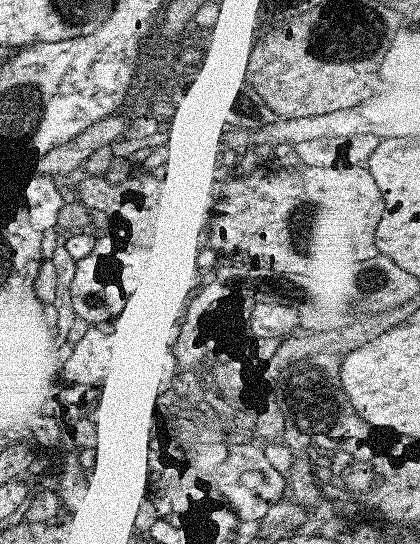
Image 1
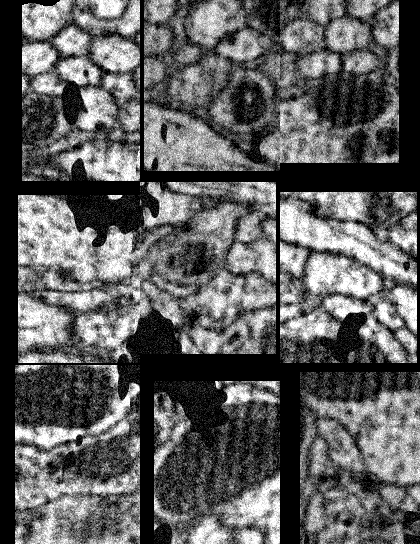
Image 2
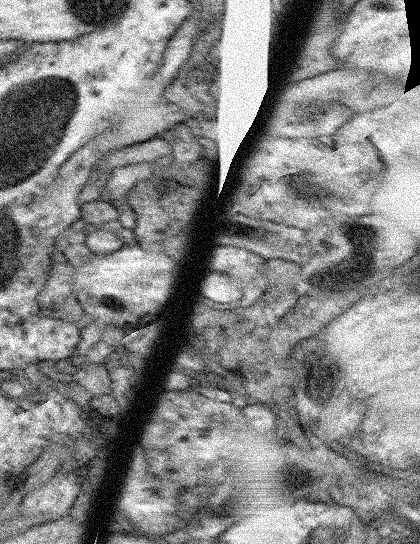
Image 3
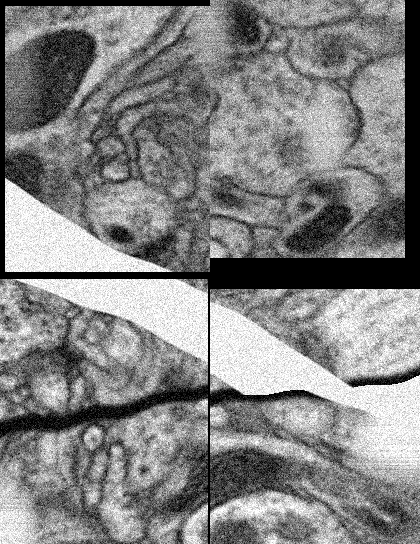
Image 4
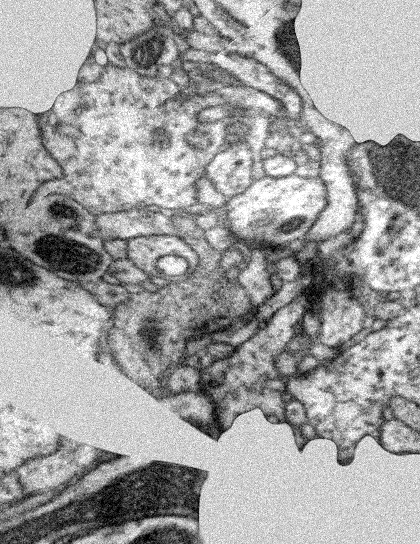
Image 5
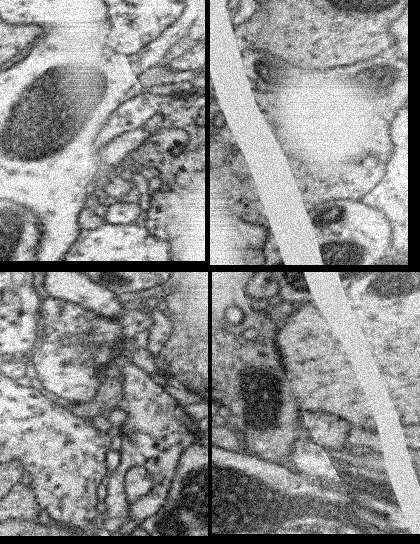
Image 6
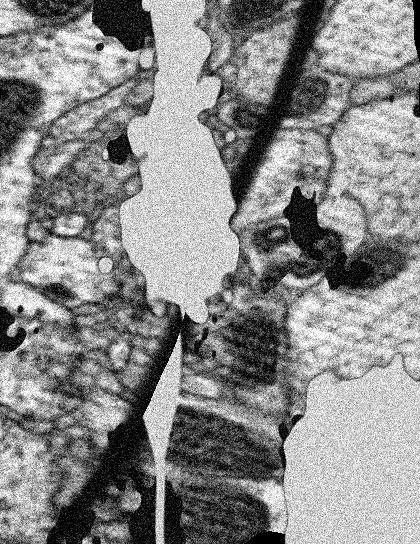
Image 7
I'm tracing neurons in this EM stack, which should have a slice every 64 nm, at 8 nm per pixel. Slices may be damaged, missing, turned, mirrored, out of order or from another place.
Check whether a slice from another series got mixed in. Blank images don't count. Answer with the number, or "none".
2

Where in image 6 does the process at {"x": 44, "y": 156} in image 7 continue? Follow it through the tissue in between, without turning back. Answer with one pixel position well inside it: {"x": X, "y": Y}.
{"x": 113, "y": 153}

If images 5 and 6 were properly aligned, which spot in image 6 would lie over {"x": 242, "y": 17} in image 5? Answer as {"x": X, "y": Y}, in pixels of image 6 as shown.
{"x": 146, "y": 41}

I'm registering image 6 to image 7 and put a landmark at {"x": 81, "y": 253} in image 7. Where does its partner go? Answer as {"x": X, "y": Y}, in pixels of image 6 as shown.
{"x": 132, "y": 239}

